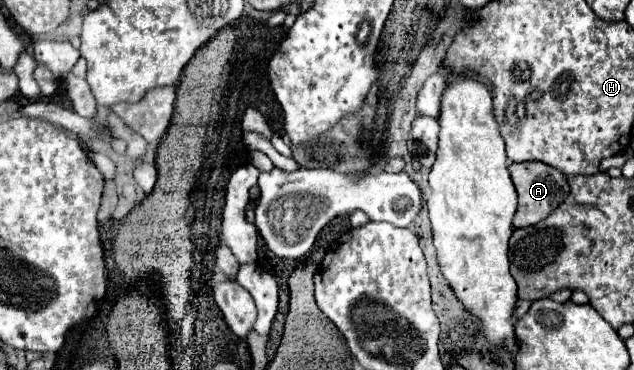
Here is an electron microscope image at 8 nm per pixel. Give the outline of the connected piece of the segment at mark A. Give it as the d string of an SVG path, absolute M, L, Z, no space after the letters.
M520 162L508 166L512 182L518 192L518 210L514 214L514 228L524 228L538 224L544 220L566 196L568 196L568 182L566 176L560 174L556 168L542 164L542 162Z

